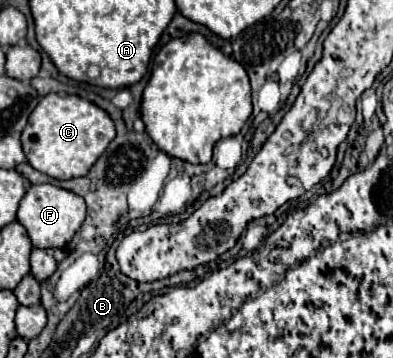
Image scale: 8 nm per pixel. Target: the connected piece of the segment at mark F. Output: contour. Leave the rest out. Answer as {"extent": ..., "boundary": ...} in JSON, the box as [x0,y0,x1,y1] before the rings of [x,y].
{"extent":[16,184,86,248],"boundary":[[[36,184],[30,186],[20,200],[20,208],[16,212],[16,222],[20,222],[34,248],[64,248],[72,236],[80,230],[86,216],[86,204],[80,196],[70,190],[62,190],[52,184]]]}

